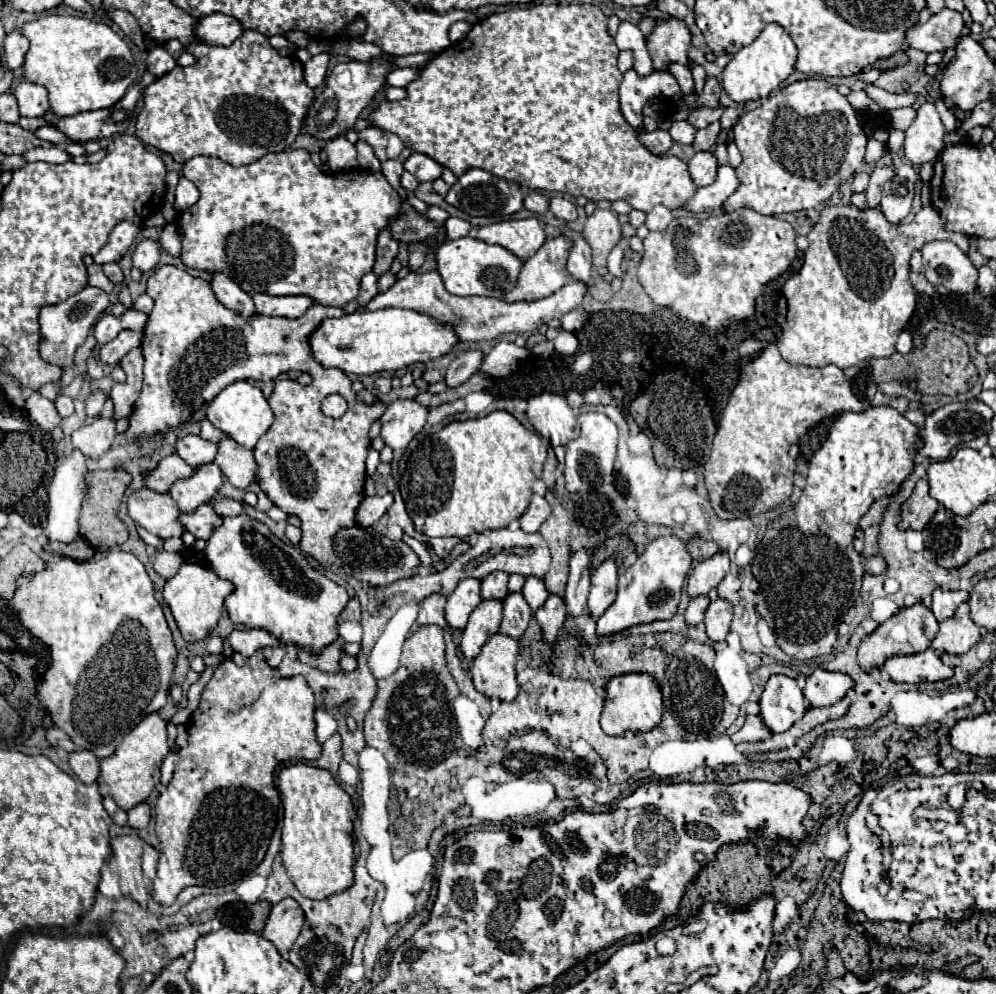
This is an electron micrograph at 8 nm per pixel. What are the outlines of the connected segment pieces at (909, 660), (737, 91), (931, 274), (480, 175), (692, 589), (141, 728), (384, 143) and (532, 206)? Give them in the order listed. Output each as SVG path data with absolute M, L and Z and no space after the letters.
M933 649L915 655L891 657L885 661L883 669L895 683L935 683L953 677L953 669L943 665L941 657Z
M771 23L749 47L741 49L731 57L731 61L723 69L721 85L735 103L747 103L747 101L767 97L773 89L777 89L777 85L781 85L793 73L795 59L797 59L795 43L785 33L785 29L781 29L781 25Z
M933 241L921 249L925 275L953 293L973 293L977 287L977 269L969 257L951 241Z
M469 169L459 177L459 181L449 189L445 195L445 201L451 203L453 207L465 211L467 215L473 217L499 217L499 215L513 215L523 209L523 193L517 183L509 183L503 179L493 177L491 173L483 169Z
M717 553L705 561L699 561L693 567L693 573L687 577L687 593L689 597L707 595L711 589L715 589L721 579L729 571L729 557L727 553Z
M151 713L131 733L123 737L113 755L101 759L99 779L109 785L109 795L115 799L115 803L123 811L129 811L131 807L145 803L153 787L159 783L159 767L167 757L167 753L169 745L167 745L165 721L157 713Z
M367 127L363 131L359 131L359 139L365 141L367 145L373 147L375 155L379 161L387 161L387 159L397 159L399 153L403 151L403 141L389 131L383 131L379 127Z
M533 191L533 193L529 193L529 195L525 197L525 209L543 215L543 213L547 213L547 209L549 209L549 199L547 199L543 193L535 193L535 191Z

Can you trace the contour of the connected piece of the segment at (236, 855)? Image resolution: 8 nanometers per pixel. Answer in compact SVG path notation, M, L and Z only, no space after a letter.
M257 651L253 657L247 659L247 663L243 667L235 665L229 657L215 669L211 681L205 685L203 693L201 693L201 703L195 709L195 713L191 715L191 719L187 721L187 731L189 731L189 743L187 747L183 747L179 751L179 763L173 771L173 779L167 785L165 795L159 795L157 803L155 803L155 833L161 841L161 857L159 857L159 867L157 867L157 877L153 879L153 899L159 905L171 905L177 895L181 893L181 889L191 887L191 885L205 885L205 887L223 887L229 883L235 883L239 879L243 879L245 875L249 875L265 857L265 851L269 847L273 829L277 825L277 813L279 813L279 791L275 787L274 771L279 763L291 761L291 759L307 759L307 761L315 761L317 757L321 757L321 745L315 739L315 699L313 699L313 691L309 689L307 681L303 677L291 677L291 679L281 679L275 677L275 671L271 667L267 667L267 661L263 657L261 651Z

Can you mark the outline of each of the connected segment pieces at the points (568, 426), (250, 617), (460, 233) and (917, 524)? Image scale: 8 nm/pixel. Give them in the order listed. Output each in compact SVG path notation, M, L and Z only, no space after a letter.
M541 393L529 399L527 419L541 437L547 437L553 447L567 445L579 437L579 421L563 395Z
M245 513L239 517L223 517L223 525L215 529L211 539L207 541L205 555L213 571L219 577L229 579L235 585L235 591L225 599L229 619L235 625L245 625L251 629L265 629L275 639L279 639L281 645L297 645L307 653L321 653L323 647L331 645L339 637L337 617L349 601L345 587L333 583L323 573L309 567L307 559L297 547L283 543L263 523L251 521Z
M449 217L443 225L445 225L445 229L447 229L447 237L449 237L449 239L467 237L469 231L471 231L469 221L463 221L463 219L459 219L459 217Z
M919 479L913 495L901 507L903 521L899 523L899 529L905 529L905 531L907 529L917 529L917 531L921 531L931 521L931 517L937 513L937 509L939 509L939 503L929 495L927 479Z

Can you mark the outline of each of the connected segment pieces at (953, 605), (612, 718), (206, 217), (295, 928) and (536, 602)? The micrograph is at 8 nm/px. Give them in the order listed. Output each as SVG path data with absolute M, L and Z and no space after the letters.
M935 589L933 591L931 611L933 611L937 621L945 621L945 619L953 617L957 607L961 603L965 603L965 601L969 601L969 593L967 591L943 591L943 589Z
M629 673L617 675L607 683L607 699L601 713L601 727L607 735L625 735L627 731L645 733L661 723L663 705L661 705L661 691L655 679L647 673Z
M303 149L267 153L259 161L237 169L217 157L193 157L183 163L181 175L201 191L199 201L177 221L183 239L181 261L187 267L225 273L249 295L307 295L317 305L345 307L357 299L361 277L373 269L377 235L401 207L397 191L385 181L383 173L361 169L323 173Z
M283 899L277 905L273 905L267 925L261 931L265 939L269 939L281 955L287 955L289 949L293 947L301 927L305 923L303 909L297 905L295 899Z
M529 577L529 579L525 581L521 593L523 593L525 601L529 603L531 611L537 611L537 609L547 601L547 597L549 597L549 593L547 593L543 581L537 579L537 577Z

